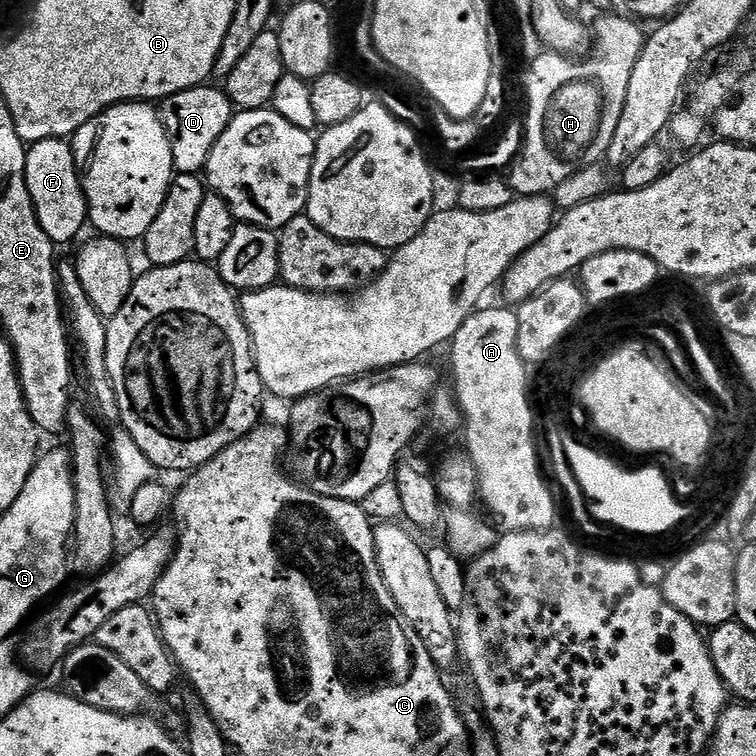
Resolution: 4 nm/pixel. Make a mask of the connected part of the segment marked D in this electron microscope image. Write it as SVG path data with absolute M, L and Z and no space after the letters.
M201 86L191 88L190 90L182 90L173 96L167 96L165 100L159 101L158 111L160 113L160 121L164 124L164 129L168 135L170 142L170 154L172 155L172 166L177 173L180 174L200 174L207 169L208 155L214 146L214 142L218 142L218 138L222 138L222 134L226 130L226 126L232 121L234 115L234 105L228 98L228 93L223 87L208 88L209 86Z

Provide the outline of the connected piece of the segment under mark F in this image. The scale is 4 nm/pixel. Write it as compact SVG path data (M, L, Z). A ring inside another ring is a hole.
M64 138L39 140L38 143L28 148L28 153L26 154L26 186L30 190L30 198L36 207L38 222L42 226L42 230L46 230L48 239L56 246L70 243L83 230L84 224L86 228L89 223L88 199L84 193L82 168L78 163L78 152L75 147L72 149L68 144L71 143Z

